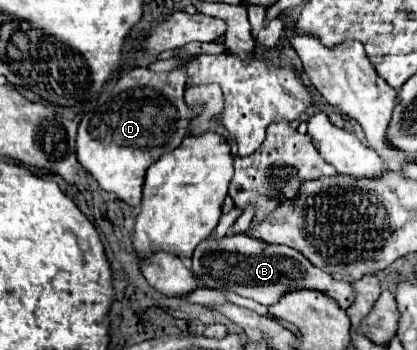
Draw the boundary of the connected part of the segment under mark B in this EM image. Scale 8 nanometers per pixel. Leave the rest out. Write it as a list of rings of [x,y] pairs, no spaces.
[[[230,235],[222,239],[206,239],[192,255],[192,273],[210,289],[238,293],[266,307],[280,301],[296,289],[316,289],[336,299],[342,309],[352,303],[352,287],[346,281],[336,281],[322,269],[314,267],[300,251],[286,245],[270,245],[250,235]]]

